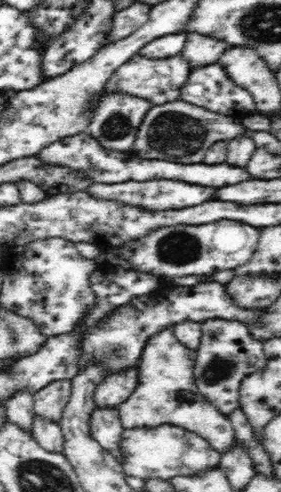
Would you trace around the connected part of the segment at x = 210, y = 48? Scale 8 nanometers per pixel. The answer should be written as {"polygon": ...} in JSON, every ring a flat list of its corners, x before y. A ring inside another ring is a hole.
{"polygon":[[195,32,187,33,187,43,183,48,185,58,190,60,193,69,218,63,225,50,229,49,227,42,211,38]]}

